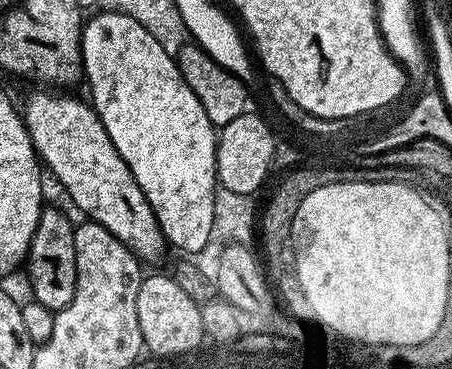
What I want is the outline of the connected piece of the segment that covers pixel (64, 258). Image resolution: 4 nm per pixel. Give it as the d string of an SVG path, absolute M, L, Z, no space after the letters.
M55 206L43 207L36 234L32 234L30 254L24 261L24 272L30 275L33 299L49 312L59 312L72 302L76 294L76 246L74 245L75 225Z

